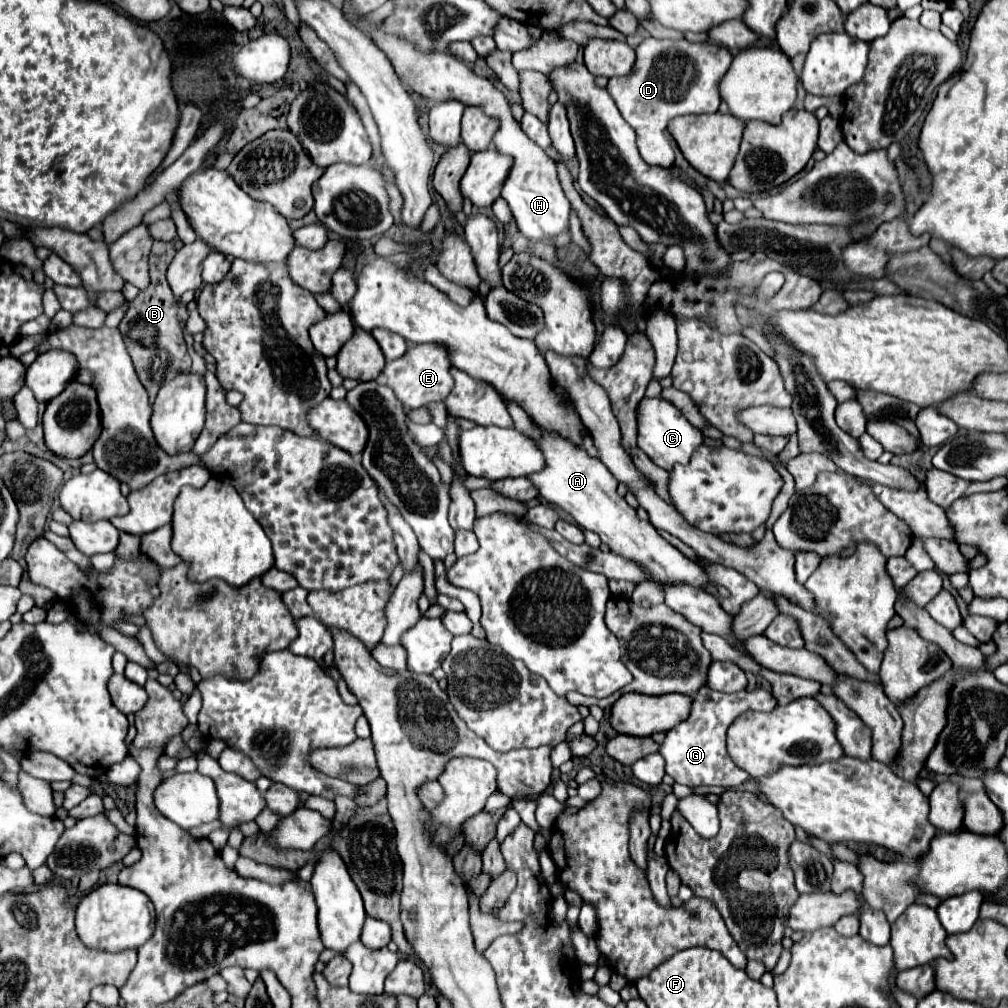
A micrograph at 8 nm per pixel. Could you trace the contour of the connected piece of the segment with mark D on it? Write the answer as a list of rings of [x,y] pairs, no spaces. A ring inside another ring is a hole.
[[[647,38],[639,44],[637,48],[637,60],[629,76],[615,76],[609,78],[607,90],[611,92],[621,116],[627,116],[627,124],[637,132],[637,148],[641,158],[651,164],[651,166],[663,166],[669,168],[673,166],[675,154],[671,146],[671,138],[667,132],[667,124],[675,116],[683,114],[705,114],[705,112],[717,112],[721,104],[721,94],[719,94],[719,82],[725,76],[727,68],[731,66],[733,56],[729,54],[727,48],[721,46],[709,46],[709,44],[691,44],[687,40],[657,40],[657,38]]]

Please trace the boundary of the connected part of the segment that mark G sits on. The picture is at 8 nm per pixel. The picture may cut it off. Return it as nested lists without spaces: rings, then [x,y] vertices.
[[[701,688],[697,696],[693,698],[693,710],[687,720],[677,724],[673,730],[667,732],[659,754],[667,762],[667,774],[677,782],[685,786],[723,786],[723,788],[737,788],[745,780],[749,780],[749,774],[741,770],[737,764],[733,764],[731,756],[725,748],[725,732],[729,724],[745,710],[761,710],[771,712],[777,706],[777,700],[773,694],[765,688],[755,690],[741,690],[741,692],[717,692],[711,688]]]

